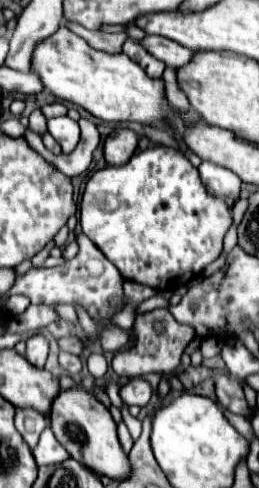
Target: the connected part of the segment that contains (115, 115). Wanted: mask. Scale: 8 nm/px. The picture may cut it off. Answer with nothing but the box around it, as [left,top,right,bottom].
[32,25,204,133]

